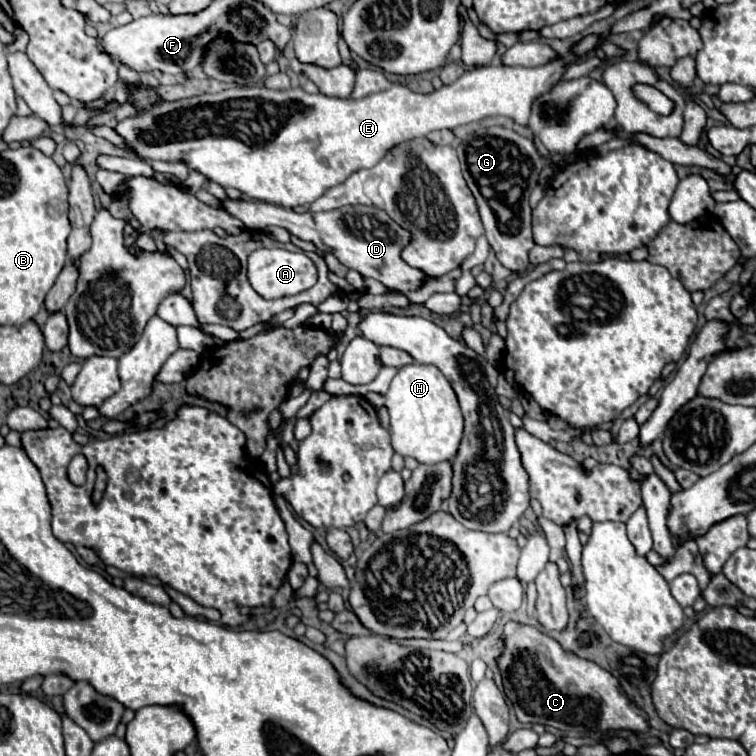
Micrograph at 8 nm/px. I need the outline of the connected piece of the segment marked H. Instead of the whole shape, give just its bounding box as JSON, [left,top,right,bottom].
[365,363,463,463]

